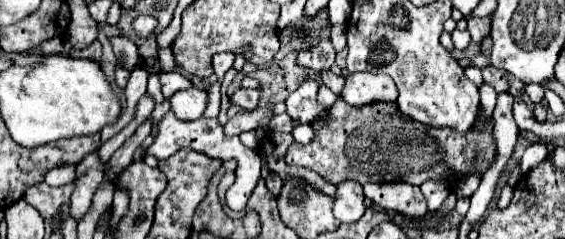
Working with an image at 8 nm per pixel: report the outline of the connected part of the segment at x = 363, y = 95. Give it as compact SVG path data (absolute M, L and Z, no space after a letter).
M354 73L346 75L346 87L342 91L342 99L352 107L362 107L366 103L394 103L398 97L398 89L388 75L374 73Z

